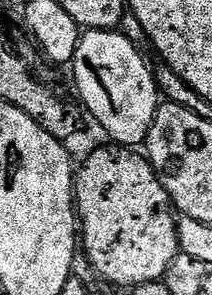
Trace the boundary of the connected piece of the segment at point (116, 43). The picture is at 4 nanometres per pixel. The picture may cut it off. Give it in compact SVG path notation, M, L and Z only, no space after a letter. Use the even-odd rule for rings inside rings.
M119 29L84 30L70 63L76 77L76 90L96 122L109 134L113 143L125 148L140 148L148 133L162 97L156 91L156 78L140 55L141 47Z

